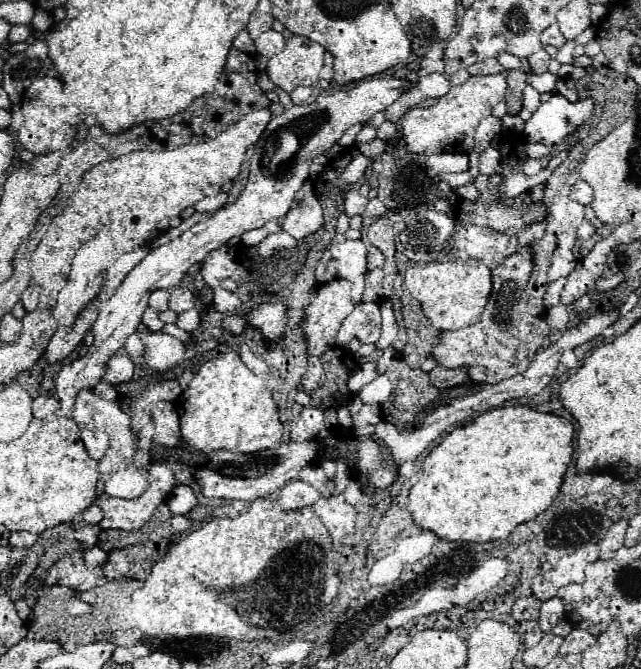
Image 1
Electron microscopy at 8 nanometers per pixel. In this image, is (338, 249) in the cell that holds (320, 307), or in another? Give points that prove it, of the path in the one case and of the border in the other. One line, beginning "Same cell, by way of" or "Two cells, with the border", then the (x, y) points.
Two cells, with the border (317, 284), (327, 283), (339, 278), (347, 279), (352, 282), (351, 296), (353, 302), (356, 303)

